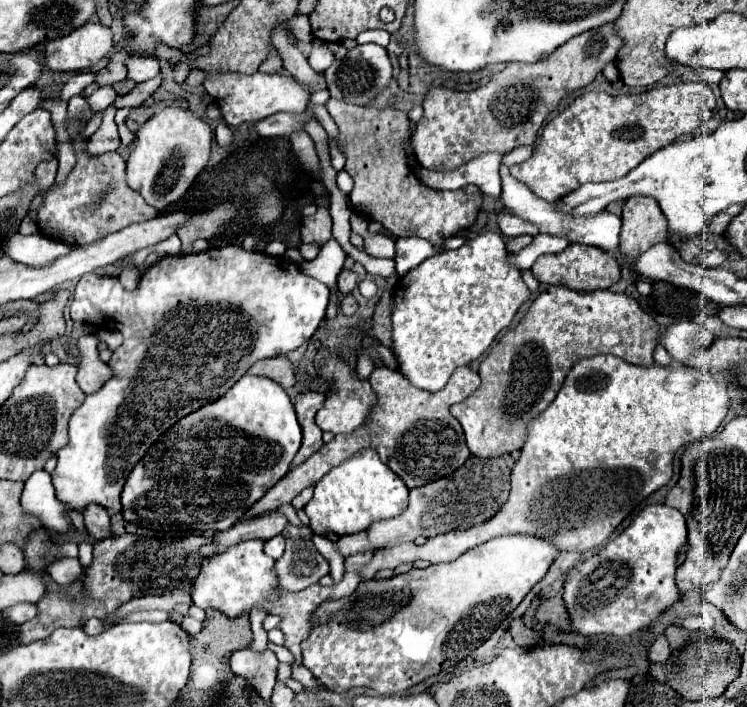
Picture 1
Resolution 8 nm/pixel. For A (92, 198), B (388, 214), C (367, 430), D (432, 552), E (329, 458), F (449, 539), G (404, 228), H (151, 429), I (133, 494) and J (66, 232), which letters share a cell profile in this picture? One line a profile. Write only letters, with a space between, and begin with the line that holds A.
A J
B G
C E
D F
H
I

